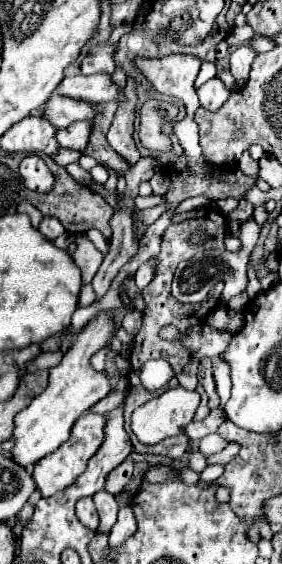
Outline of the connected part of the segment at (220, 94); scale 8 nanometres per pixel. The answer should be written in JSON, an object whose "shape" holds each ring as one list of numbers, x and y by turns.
{"shape":[[213,77,213,79,209,79,207,83,203,83,203,85,197,89,197,95,199,95,199,101,201,101,201,105,203,105,205,109,217,111,217,109,227,101,227,97,231,95,231,91,223,85,221,79]]}

